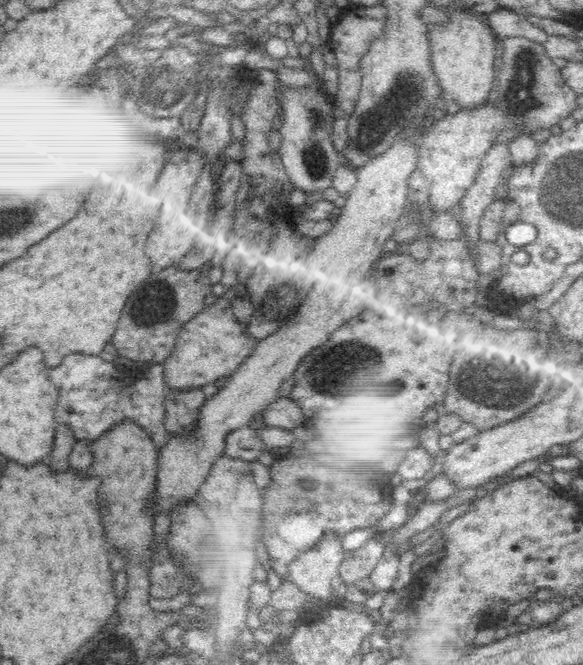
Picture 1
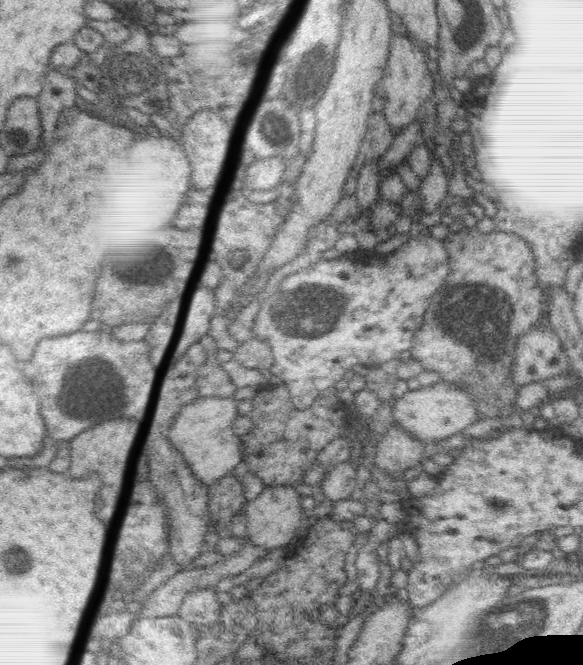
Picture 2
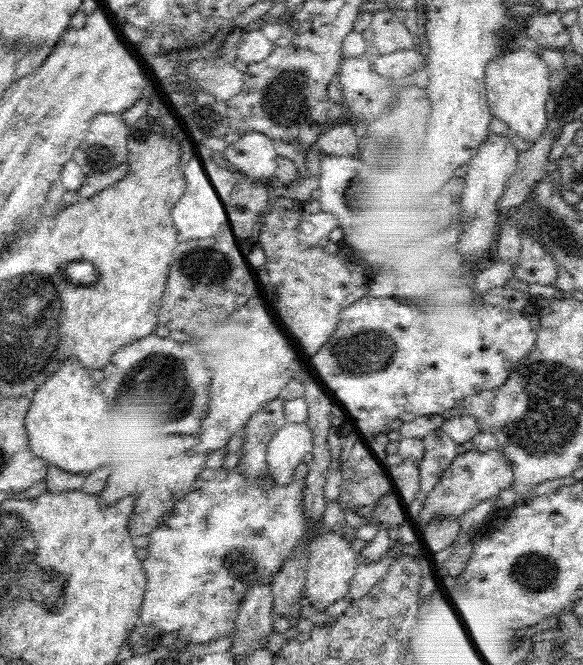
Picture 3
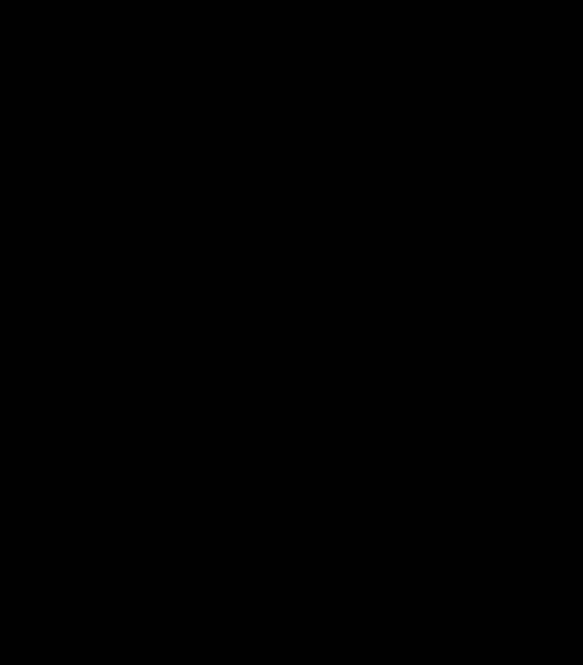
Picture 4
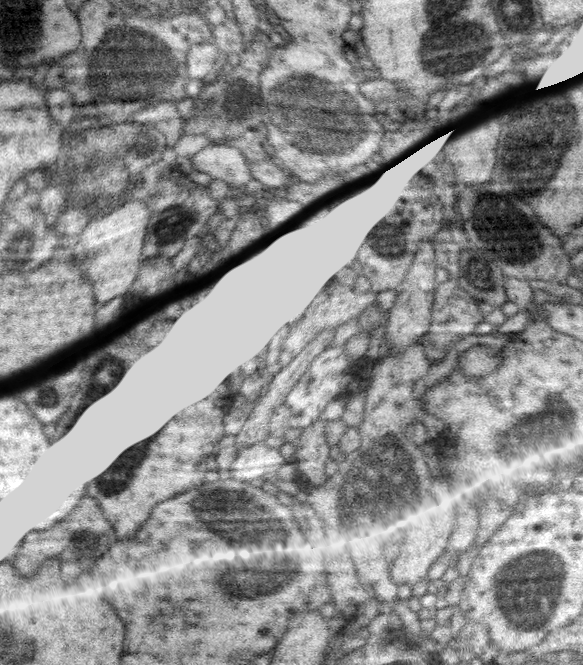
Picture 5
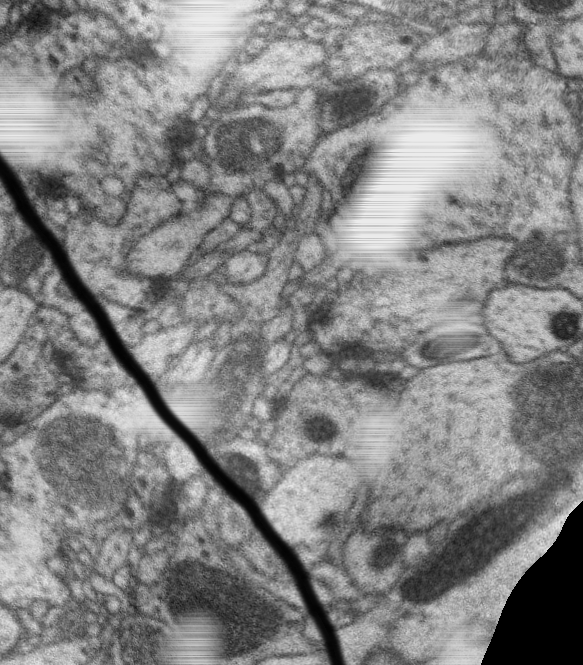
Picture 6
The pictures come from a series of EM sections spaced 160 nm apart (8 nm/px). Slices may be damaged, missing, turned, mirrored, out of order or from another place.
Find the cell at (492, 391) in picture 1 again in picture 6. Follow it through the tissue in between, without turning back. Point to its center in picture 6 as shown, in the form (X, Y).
(130, 116)

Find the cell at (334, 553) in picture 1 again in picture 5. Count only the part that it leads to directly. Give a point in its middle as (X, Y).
(302, 649)

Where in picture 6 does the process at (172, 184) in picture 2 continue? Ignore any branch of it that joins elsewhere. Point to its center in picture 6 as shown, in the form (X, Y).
(304, 507)

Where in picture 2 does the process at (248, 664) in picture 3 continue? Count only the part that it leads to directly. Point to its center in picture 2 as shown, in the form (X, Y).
(200, 609)

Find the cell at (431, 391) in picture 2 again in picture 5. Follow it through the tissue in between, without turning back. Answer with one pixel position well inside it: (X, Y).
(429, 538)

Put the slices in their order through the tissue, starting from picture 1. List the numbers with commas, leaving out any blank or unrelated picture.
1, 2, 3, 5, 6

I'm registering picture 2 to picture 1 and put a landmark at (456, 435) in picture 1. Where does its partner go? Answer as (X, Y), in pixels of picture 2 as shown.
(423, 372)

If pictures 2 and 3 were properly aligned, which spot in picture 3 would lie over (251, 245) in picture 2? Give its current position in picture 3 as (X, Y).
(314, 282)

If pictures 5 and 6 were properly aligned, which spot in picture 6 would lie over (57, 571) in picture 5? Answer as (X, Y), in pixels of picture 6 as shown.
(570, 259)

